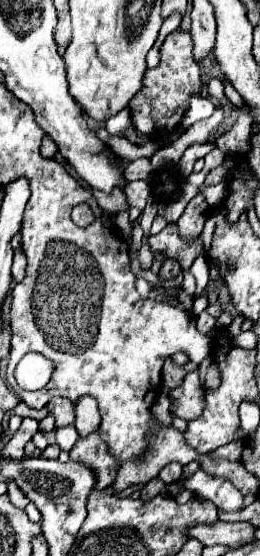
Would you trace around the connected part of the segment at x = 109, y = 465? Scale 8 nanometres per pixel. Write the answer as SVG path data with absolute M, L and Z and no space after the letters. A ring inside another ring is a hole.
M96 431L88 437L78 439L76 447L70 451L70 459L92 469L96 477L94 489L106 489L118 471L116 459L108 455L108 447L104 447L104 441L100 439L100 435L96 435Z

